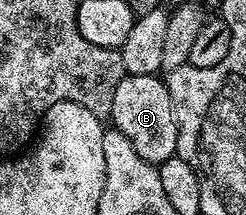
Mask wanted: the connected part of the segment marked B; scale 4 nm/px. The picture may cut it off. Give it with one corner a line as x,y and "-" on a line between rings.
124,75
121,83
117,83
117,95
113,95
110,120
114,128
120,129
125,139
133,143
137,155
149,164
158,167
165,159
176,156
179,128
175,122
171,93
162,76

